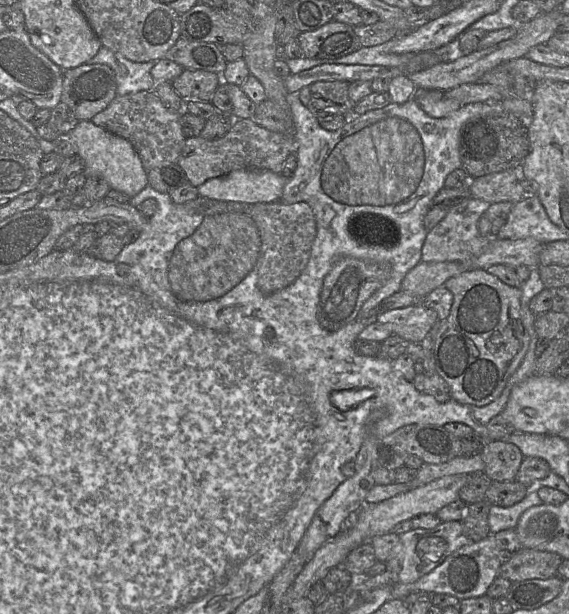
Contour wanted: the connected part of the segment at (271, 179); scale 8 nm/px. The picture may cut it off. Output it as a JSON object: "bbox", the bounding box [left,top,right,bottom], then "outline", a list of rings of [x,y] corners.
{"bbox":[197,170,286,203],"outline":[[[234,170],[225,175],[206,180],[197,187],[198,195],[216,201],[232,201],[240,203],[269,203],[280,200],[286,179],[269,170]]]}

